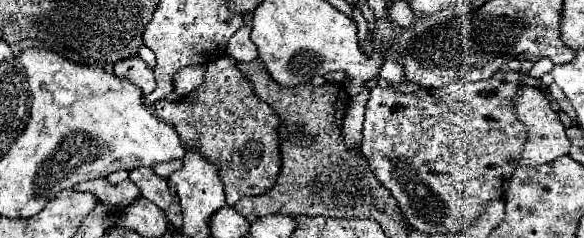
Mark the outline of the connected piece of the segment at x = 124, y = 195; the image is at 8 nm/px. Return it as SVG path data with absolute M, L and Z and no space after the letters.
M105 178L103 180L93 180L93 182L83 182L75 186L77 192L91 192L95 194L103 204L121 210L129 206L135 198L139 198L139 188L131 180L123 180L121 184L113 186Z

